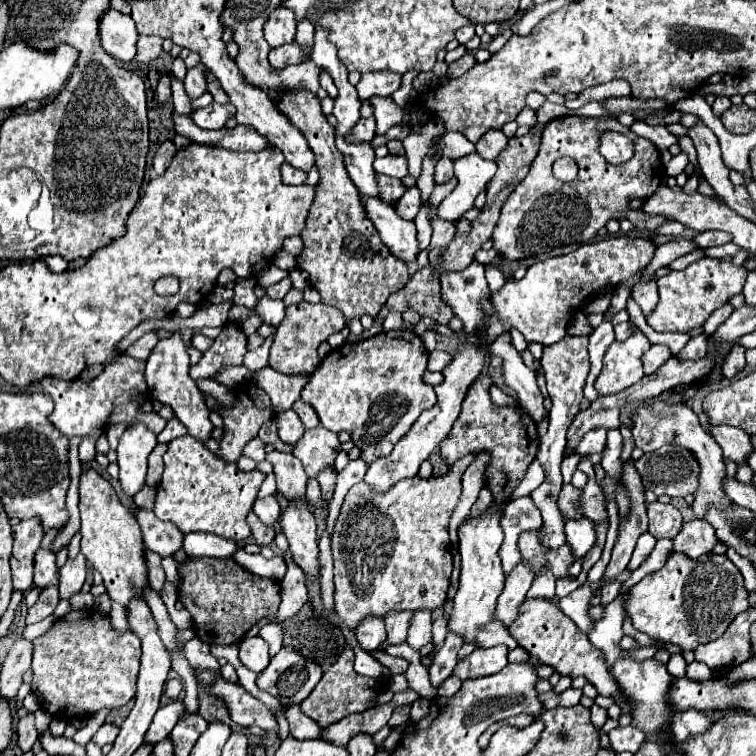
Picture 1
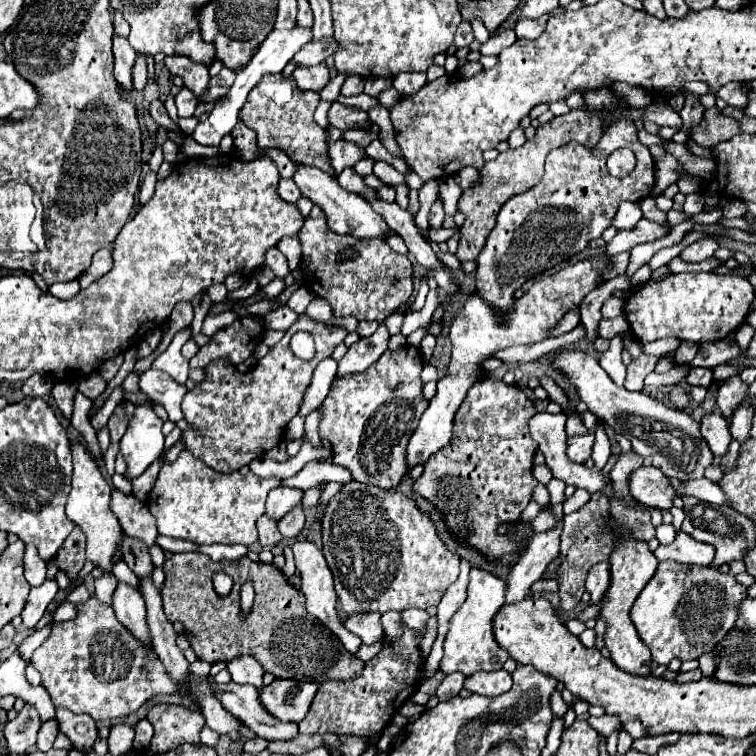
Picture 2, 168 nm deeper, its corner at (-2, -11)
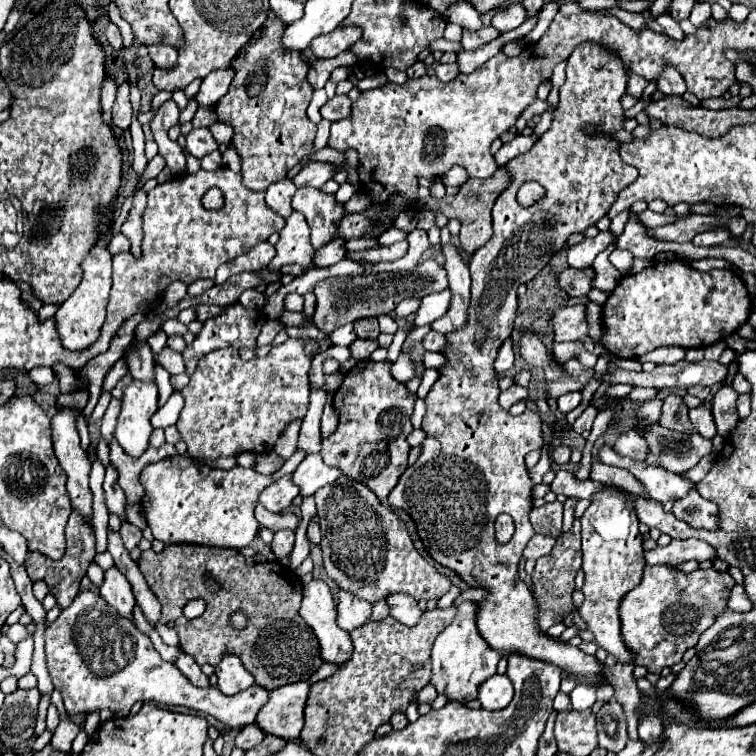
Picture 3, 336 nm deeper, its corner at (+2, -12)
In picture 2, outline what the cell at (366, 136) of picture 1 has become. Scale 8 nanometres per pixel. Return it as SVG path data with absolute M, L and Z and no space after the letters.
M343 139L335 141L329 147L329 157L331 157L331 167L335 171L335 177L345 169L345 167L353 167L357 161L361 161L365 149L361 149L355 143L347 143Z

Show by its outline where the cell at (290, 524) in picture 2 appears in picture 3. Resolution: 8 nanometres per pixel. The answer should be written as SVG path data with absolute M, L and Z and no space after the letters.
M285 528L275 532L275 540L271 544L271 550L275 554L275 560L279 560L281 556L287 556L293 550L293 542L295 542L295 532Z

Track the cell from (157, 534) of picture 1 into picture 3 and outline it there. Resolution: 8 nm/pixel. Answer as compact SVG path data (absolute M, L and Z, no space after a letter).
M113 466L107 468L103 490L105 490L105 504L109 508L109 514L115 514L115 516L119 516L121 522L127 522L127 516L125 516L127 500L125 500L125 492L117 484L117 472L113 470Z

